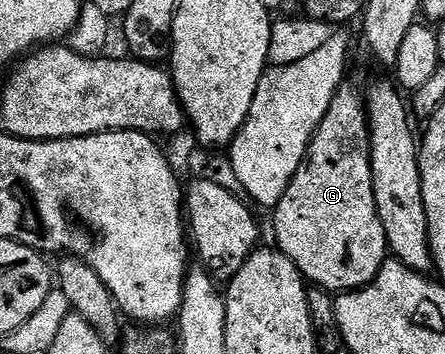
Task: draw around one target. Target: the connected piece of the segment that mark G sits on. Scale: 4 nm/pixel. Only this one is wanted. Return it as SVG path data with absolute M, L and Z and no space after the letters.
M343 85L336 93L336 97L332 97L332 105L328 105L328 113L324 113L324 121L320 121L320 125L310 142L310 147L306 150L306 156L300 165L300 169L296 169L284 197L277 207L273 208L272 215L274 215L274 235L278 238L278 243L276 242L277 250L283 251L298 267L298 272L302 275L303 280L309 281L313 286L322 287L325 291L331 293L345 293L356 291L359 287L367 287L378 275L378 270L382 268L383 263L388 258L388 248L384 225L380 225L380 217L376 213L376 197L372 193L370 127L366 123L366 100L361 90L358 92L356 88L350 87L350 85Z

